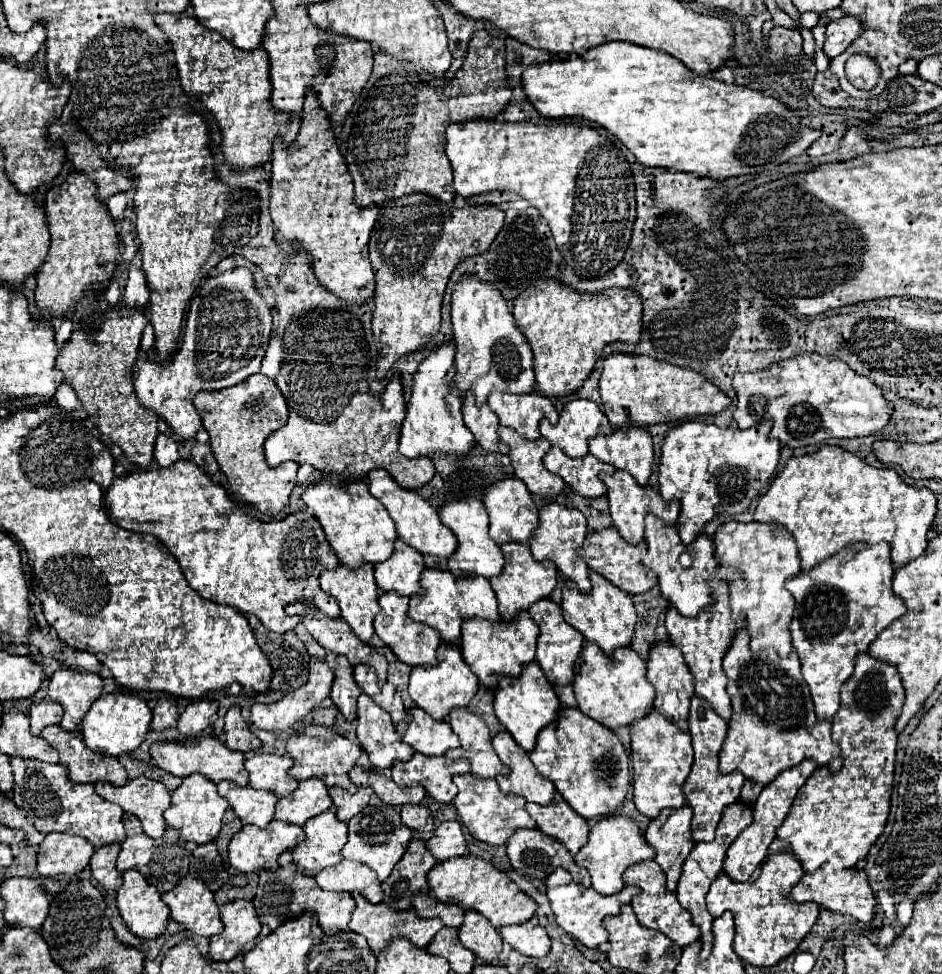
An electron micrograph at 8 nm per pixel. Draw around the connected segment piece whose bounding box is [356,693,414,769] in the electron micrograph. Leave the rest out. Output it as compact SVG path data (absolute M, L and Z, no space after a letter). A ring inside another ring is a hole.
M368 695L358 697L358 741L370 757L372 767L390 769L396 759L410 759L414 749L400 741L390 713L378 707Z

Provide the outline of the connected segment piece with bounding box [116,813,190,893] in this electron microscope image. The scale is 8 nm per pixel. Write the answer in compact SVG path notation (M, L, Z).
M124 813L122 823L124 823L124 829L126 829L126 841L122 843L122 849L120 849L120 855L118 855L118 861L116 861L116 869L120 873L124 873L128 869L136 869L160 893L172 891L188 875L188 865L190 865L190 851L188 851L186 843L178 839L176 829L168 827L164 837L160 841L156 841L156 839L150 839L142 831L142 825L140 825L140 821L134 815Z

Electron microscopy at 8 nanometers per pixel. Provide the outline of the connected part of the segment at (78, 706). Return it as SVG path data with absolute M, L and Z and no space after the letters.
M58 669L48 685L48 701L56 701L64 707L60 727L66 731L78 731L84 713L102 693L102 679L92 673L76 673L72 669Z

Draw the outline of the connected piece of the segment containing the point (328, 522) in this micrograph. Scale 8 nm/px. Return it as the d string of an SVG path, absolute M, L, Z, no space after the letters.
M324 477L302 493L302 501L308 505L306 511L322 525L328 543L332 545L338 561L350 569L358 569L364 563L376 565L386 561L394 553L396 527L388 517L384 505L368 493L366 481L354 481L342 487L336 477Z

